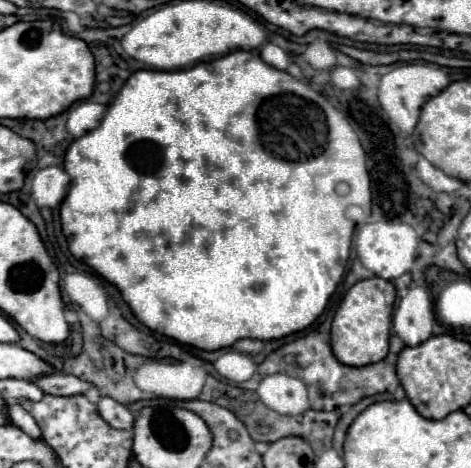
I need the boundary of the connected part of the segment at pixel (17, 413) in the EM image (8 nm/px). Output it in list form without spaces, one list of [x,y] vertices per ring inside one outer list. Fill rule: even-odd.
[[[20,402],[10,406],[10,420],[12,420],[14,426],[18,426],[18,428],[20,428],[22,432],[26,432],[30,438],[34,438],[34,440],[40,440],[40,438],[42,438],[42,432],[40,432],[40,428],[38,428],[38,424],[36,424],[34,418],[28,414],[28,410],[26,410],[24,406],[20,406]]]

